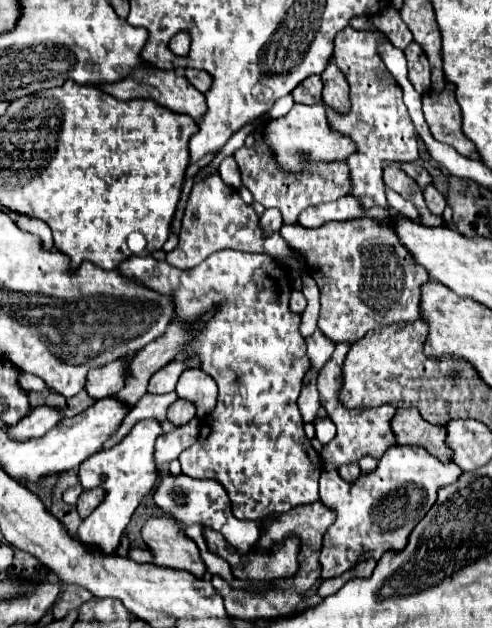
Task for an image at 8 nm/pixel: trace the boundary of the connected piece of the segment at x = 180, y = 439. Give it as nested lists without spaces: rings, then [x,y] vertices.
[[[194,418],[188,424],[180,426],[180,428],[174,428],[172,432],[168,432],[168,434],[158,438],[158,442],[154,446],[154,458],[156,458],[160,474],[164,474],[168,470],[168,464],[174,458],[178,458],[184,448],[188,448],[190,444],[196,442],[196,438],[198,438],[198,424],[200,424],[198,418]]]

